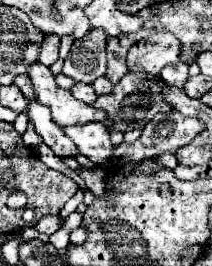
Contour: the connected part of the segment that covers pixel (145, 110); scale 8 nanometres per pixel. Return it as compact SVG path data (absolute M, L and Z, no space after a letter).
M127 71L117 85L113 85L113 91L109 95L101 95L95 101L95 107L105 109L107 115L113 121L113 127L119 131L133 131L133 129L143 129L145 123L153 119L155 113L169 113L173 107L161 99L161 87L157 87L157 75L149 75L145 71Z

